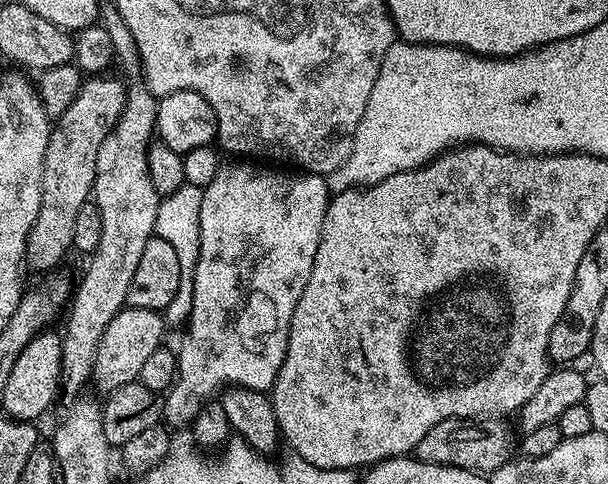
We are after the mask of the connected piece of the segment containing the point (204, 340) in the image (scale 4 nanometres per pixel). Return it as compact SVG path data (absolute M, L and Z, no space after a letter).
M224 162L218 174L214 174L214 182L203 188L200 249L190 281L192 313L188 316L188 337L180 344L178 379L162 400L164 416L176 428L187 424L189 427L195 421L202 411L200 399L219 386L220 378L229 380L227 383L232 386L257 390L271 389L276 381L286 354L294 306L298 306L298 298L302 298L302 290L306 290L330 199L323 175L316 176L320 174L312 170L299 174L301 176L291 176L288 172L259 168L256 164Z

